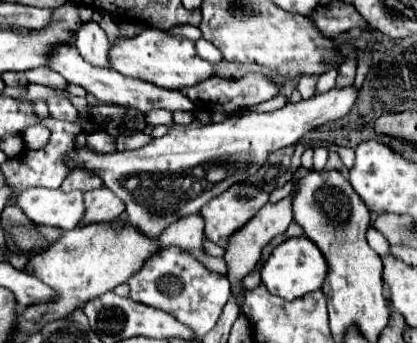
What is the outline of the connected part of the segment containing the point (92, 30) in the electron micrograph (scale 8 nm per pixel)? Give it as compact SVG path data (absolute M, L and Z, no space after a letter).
M86 21L80 25L80 29L76 31L74 43L80 51L80 55L90 61L92 65L100 65L100 67L108 67L108 37L104 33L104 29L94 23L94 21Z

